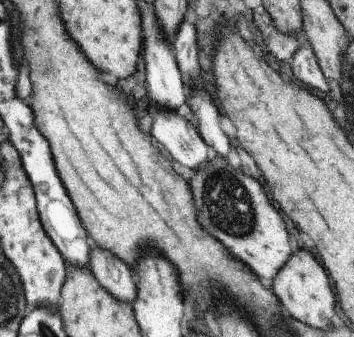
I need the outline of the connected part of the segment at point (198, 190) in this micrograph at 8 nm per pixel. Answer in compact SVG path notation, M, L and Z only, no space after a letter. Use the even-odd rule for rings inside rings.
M216 157L212 161L209 158L208 163L196 169L194 178L188 180L188 187L192 190L192 201L198 207L198 219L204 229L222 241L236 261L246 263L260 279L272 283L290 259L292 245L280 213L272 207L260 183L232 169L228 161Z

